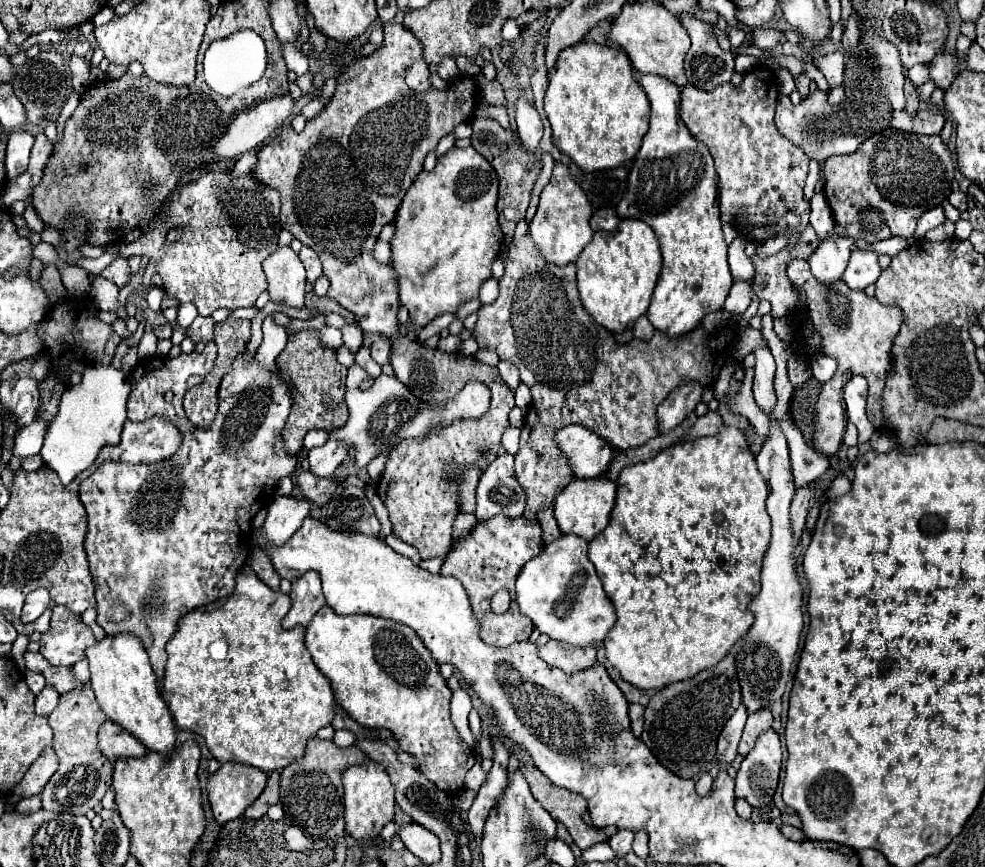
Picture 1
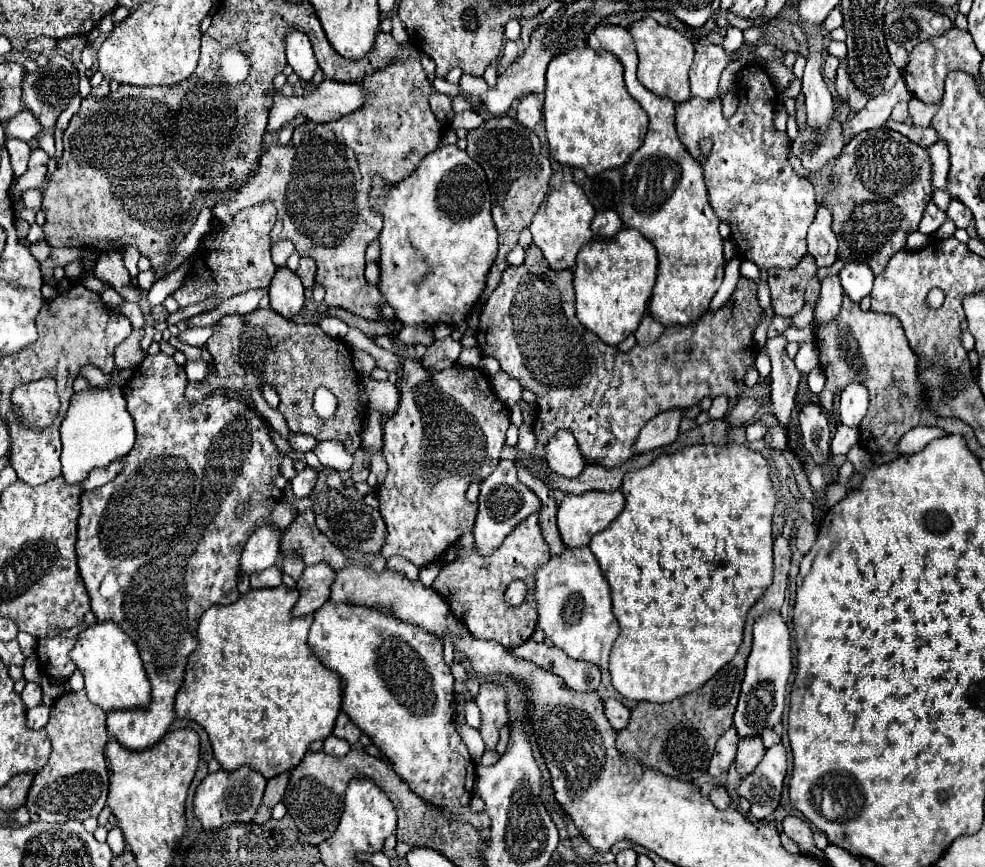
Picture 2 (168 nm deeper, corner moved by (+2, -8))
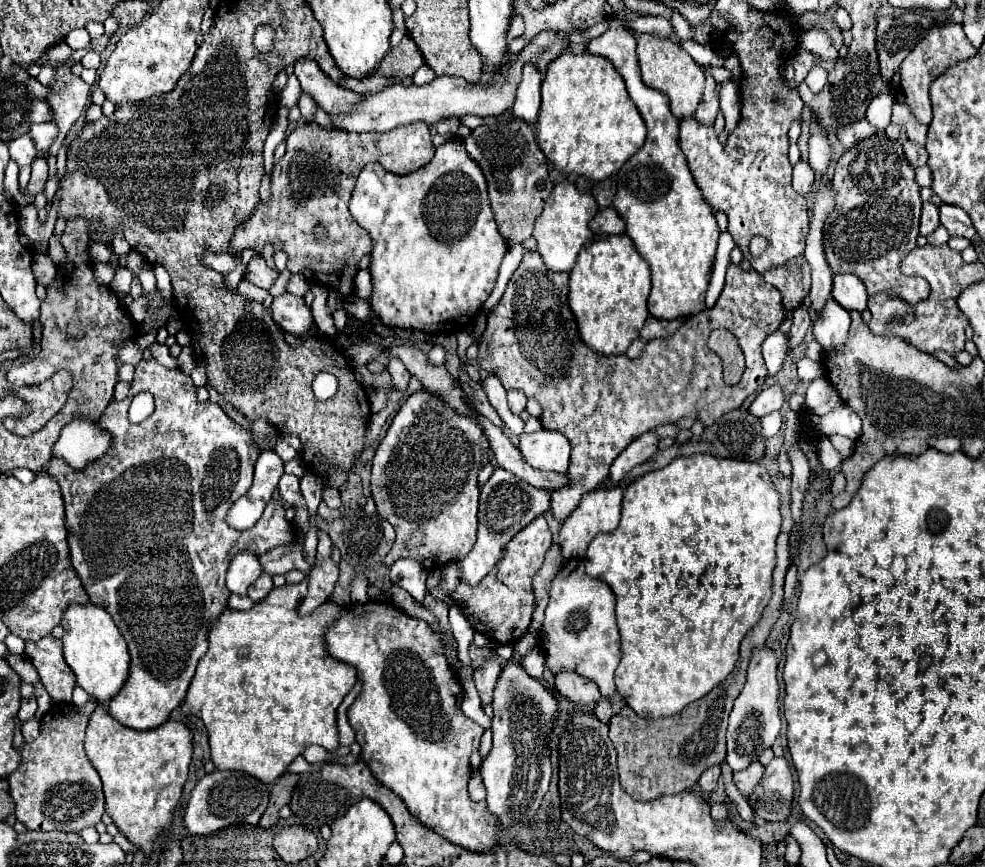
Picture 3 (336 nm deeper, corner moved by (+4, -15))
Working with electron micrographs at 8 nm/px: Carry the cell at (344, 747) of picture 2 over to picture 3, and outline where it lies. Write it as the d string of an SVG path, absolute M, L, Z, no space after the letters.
M308 746L302 756L310 762L310 764L318 764L318 762L326 762L328 758L332 758L332 754L328 750L324 750L322 746Z

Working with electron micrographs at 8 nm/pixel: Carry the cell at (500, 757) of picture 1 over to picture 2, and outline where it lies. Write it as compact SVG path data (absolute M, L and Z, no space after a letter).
M484 681L480 685L480 693L476 695L476 705L482 713L480 735L486 743L488 751L496 751L496 743L500 739L500 729L508 723L506 711L506 693L494 681Z

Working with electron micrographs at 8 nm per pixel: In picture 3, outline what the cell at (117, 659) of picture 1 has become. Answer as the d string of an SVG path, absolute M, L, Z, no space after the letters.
M70 602L62 614L62 628L66 630L62 636L64 660L76 674L78 684L98 702L112 700L126 682L130 668L128 646L120 630L116 628L112 616L100 604Z

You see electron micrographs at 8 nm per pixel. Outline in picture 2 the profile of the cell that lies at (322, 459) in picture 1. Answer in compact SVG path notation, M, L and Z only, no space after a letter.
M306 467L290 481L290 485L292 485L292 491L296 497L308 497L312 493L316 481L318 481L318 471L312 467Z

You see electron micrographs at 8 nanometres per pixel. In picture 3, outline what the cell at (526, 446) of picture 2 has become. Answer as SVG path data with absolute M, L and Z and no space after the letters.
M540 430L534 434L520 434L518 450L522 458L536 470L566 472L570 460L570 442L560 432Z

